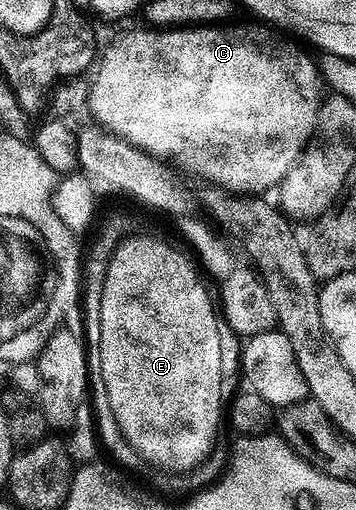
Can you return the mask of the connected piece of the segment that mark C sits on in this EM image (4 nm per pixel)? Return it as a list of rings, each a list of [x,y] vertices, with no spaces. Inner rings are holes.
[[[198,24],[184,28],[148,28],[137,30],[126,38],[121,38],[105,54],[101,67],[97,70],[97,79],[93,78],[90,88],[90,111],[96,125],[104,128],[116,138],[129,143],[144,154],[160,158],[172,164],[186,175],[194,174],[202,178],[205,184],[219,190],[228,190],[230,194],[242,196],[261,196],[272,188],[280,187],[302,150],[309,144],[313,131],[317,128],[317,117],[323,101],[323,83],[318,63],[313,62],[297,46],[268,34],[265,30],[256,30],[253,26],[229,26],[230,24]]]

